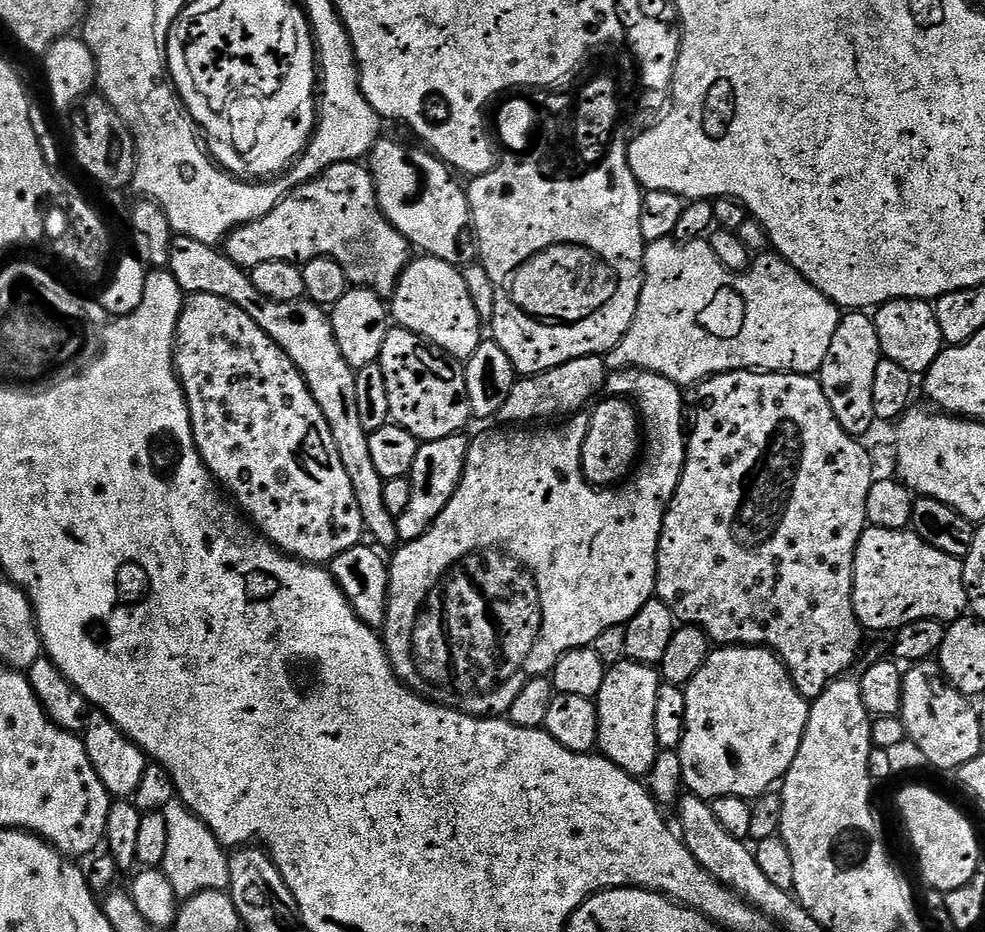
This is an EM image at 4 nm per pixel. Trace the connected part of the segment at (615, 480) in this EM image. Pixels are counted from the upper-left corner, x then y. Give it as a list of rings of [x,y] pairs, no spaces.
[[[627,398],[601,399],[591,409],[586,438],[582,442],[580,465],[589,484],[615,486],[621,483],[633,471],[641,452],[642,420],[635,404]]]

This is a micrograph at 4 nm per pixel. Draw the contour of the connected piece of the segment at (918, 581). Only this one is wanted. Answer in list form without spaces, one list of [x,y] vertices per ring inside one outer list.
[[[865,527],[852,567],[852,605],[861,629],[888,632],[922,618],[951,622],[969,611],[961,557],[934,550],[911,530]]]

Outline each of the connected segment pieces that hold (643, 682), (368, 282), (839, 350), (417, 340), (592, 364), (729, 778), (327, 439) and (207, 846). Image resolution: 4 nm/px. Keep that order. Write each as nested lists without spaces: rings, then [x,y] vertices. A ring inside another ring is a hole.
[[[627,658],[608,668],[602,682],[602,690],[595,696],[598,714],[599,755],[613,760],[622,770],[637,778],[647,777],[658,755],[654,734],[654,706],[658,702],[658,690],[662,677],[651,664],[639,664]]]
[[[360,162],[334,164],[312,180],[299,184],[267,214],[228,233],[222,241],[222,251],[239,268],[245,270],[251,270],[258,266],[258,262],[267,260],[281,260],[303,266],[305,262],[318,256],[329,256],[334,258],[334,262],[338,262],[338,266],[342,266],[349,285],[369,288],[371,292],[381,294],[390,294],[396,288],[396,283],[410,259],[408,239],[384,217],[374,190],[372,174]]]
[[[864,310],[845,311],[838,322],[838,330],[834,330],[818,379],[822,394],[826,394],[826,402],[830,402],[830,410],[834,410],[834,418],[838,418],[838,426],[842,426],[846,434],[862,438],[877,420],[874,414],[874,374],[881,358],[875,319]]]
[[[392,326],[386,334],[386,342],[382,342],[378,363],[382,370],[382,378],[386,378],[386,398],[390,398],[388,414],[395,423],[410,430],[410,434],[414,434],[421,442],[446,438],[465,431],[464,427],[467,426],[468,420],[473,419],[473,414],[466,390],[465,365],[455,356],[410,330]]]
[[[603,355],[574,358],[570,362],[562,362],[562,366],[554,366],[545,372],[533,376],[520,376],[514,390],[510,390],[506,402],[500,408],[499,419],[508,426],[528,426],[533,422],[567,418],[585,406],[591,405],[601,395],[599,392],[602,392],[605,384],[606,360]]]
[[[720,646],[709,651],[702,670],[698,670],[698,674],[694,674],[692,681],[686,685],[686,726],[684,727],[684,737],[678,749],[682,766],[683,787],[689,793],[707,802],[723,796],[737,796],[751,802],[763,792],[773,791],[790,770],[790,766],[794,762],[794,754],[798,754],[798,746],[802,746],[809,707],[809,701],[805,700],[803,694],[794,686],[792,673],[772,649],[763,646]]]
[[[192,294],[185,299],[184,309],[180,311],[180,317],[176,322],[176,340],[172,346],[172,362],[176,366],[176,375],[180,378],[180,384],[184,387],[184,397],[188,403],[190,412],[190,426],[198,454],[202,462],[210,470],[210,474],[221,489],[232,491],[231,499],[246,513],[247,519],[258,529],[261,536],[265,536],[271,544],[275,544],[279,551],[309,564],[327,565],[342,550],[350,550],[355,544],[365,539],[364,523],[362,522],[362,510],[358,510],[358,498],[354,498],[354,486],[350,486],[350,478],[346,474],[346,466],[342,466],[342,458],[338,458],[338,446],[334,446],[334,434],[330,434],[330,426],[318,410],[318,402],[314,402],[314,394],[306,386],[302,374],[290,362],[290,358],[279,346],[272,341],[234,302],[226,302],[226,298],[218,298],[214,294]]]
[[[178,798],[172,799],[162,811],[166,818],[166,858],[162,871],[170,878],[170,886],[174,886],[177,897],[227,889],[229,853],[217,842],[216,836]]]

